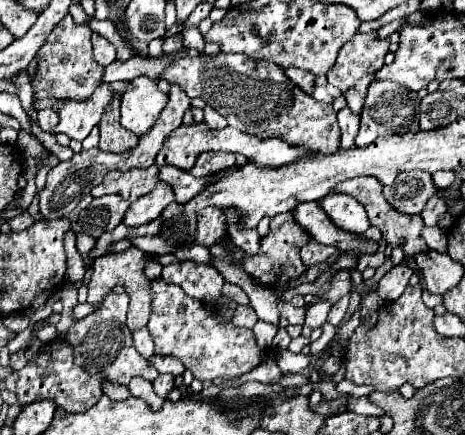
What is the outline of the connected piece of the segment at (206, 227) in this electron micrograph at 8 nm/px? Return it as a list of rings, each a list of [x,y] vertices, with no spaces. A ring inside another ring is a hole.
[[[206,208],[198,212],[198,230],[196,242],[210,248],[216,240],[226,234],[226,216],[220,208]]]

